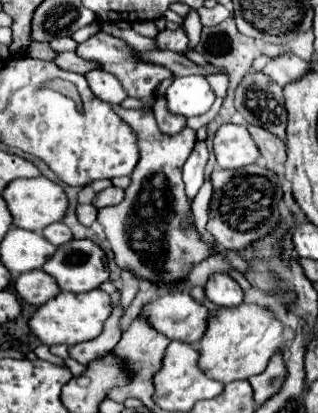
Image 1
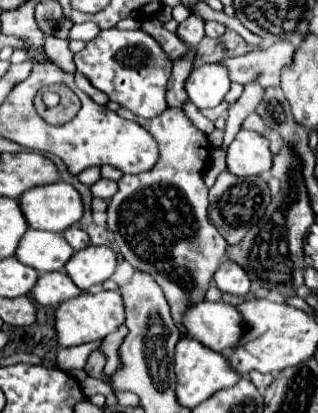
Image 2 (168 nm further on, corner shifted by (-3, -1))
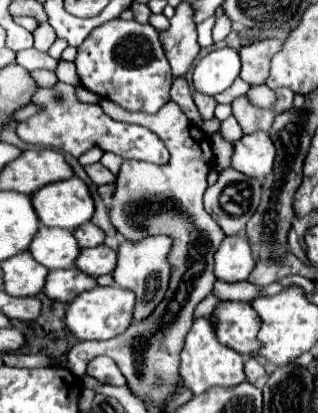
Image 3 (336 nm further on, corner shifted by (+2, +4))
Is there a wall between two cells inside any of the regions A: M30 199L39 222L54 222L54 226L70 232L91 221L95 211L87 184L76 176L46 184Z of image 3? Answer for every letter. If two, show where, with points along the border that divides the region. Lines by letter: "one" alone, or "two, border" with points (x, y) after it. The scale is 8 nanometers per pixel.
A: one

